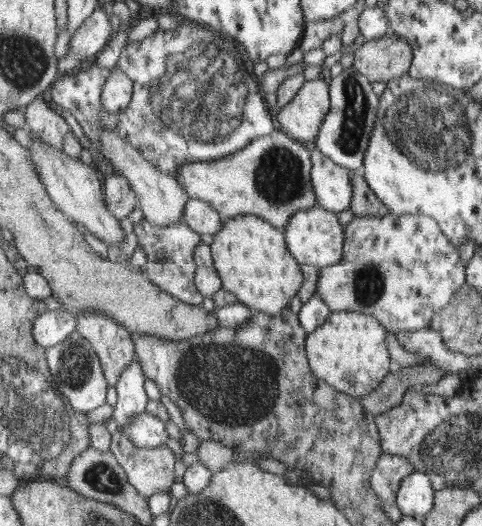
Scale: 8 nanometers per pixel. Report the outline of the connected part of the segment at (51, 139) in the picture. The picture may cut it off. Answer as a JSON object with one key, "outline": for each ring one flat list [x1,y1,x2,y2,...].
{"outline":[[41,94,25,108,25,120,32,134,53,149,64,149,64,140,70,132,65,118,57,114,43,100]]}

